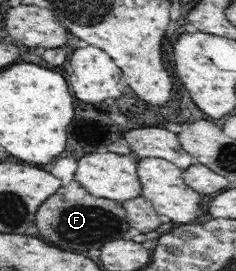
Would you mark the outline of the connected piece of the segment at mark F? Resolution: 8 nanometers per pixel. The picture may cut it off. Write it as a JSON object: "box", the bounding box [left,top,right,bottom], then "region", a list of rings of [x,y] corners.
{"box":[35,179,129,253],"region":[[[75,179],[66,187],[60,186],[54,195],[50,195],[38,207],[35,225],[39,229],[38,239],[44,239],[46,243],[74,253],[88,253],[90,249],[112,239],[122,239],[129,229],[126,210],[120,202],[94,197]]]}

